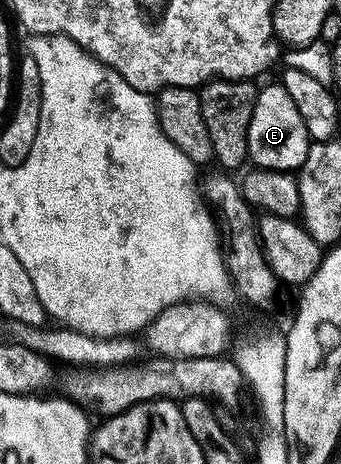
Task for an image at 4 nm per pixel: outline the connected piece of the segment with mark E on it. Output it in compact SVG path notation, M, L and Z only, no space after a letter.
M276 81L269 87L261 86L256 92L256 102L250 108L252 120L248 123L248 159L256 167L268 167L271 171L299 172L306 161L310 146L308 128L304 124L298 105L283 82Z

